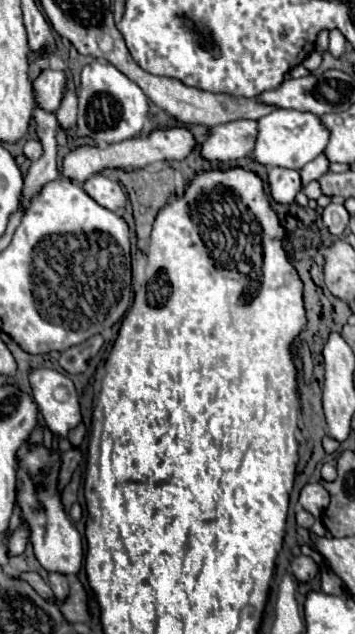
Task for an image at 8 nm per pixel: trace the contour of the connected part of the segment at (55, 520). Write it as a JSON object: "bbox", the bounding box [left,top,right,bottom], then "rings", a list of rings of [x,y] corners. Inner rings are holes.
{"bbox":[17,443,83,575],"rings":[[[27,443],[21,445],[17,451],[19,469],[19,505],[23,511],[23,519],[31,527],[29,541],[33,543],[33,551],[41,567],[49,573],[63,573],[63,575],[77,575],[83,567],[83,539],[77,529],[67,519],[61,497],[57,493],[57,475],[59,475],[59,455],[55,451],[45,449],[43,445],[29,449]]]}

